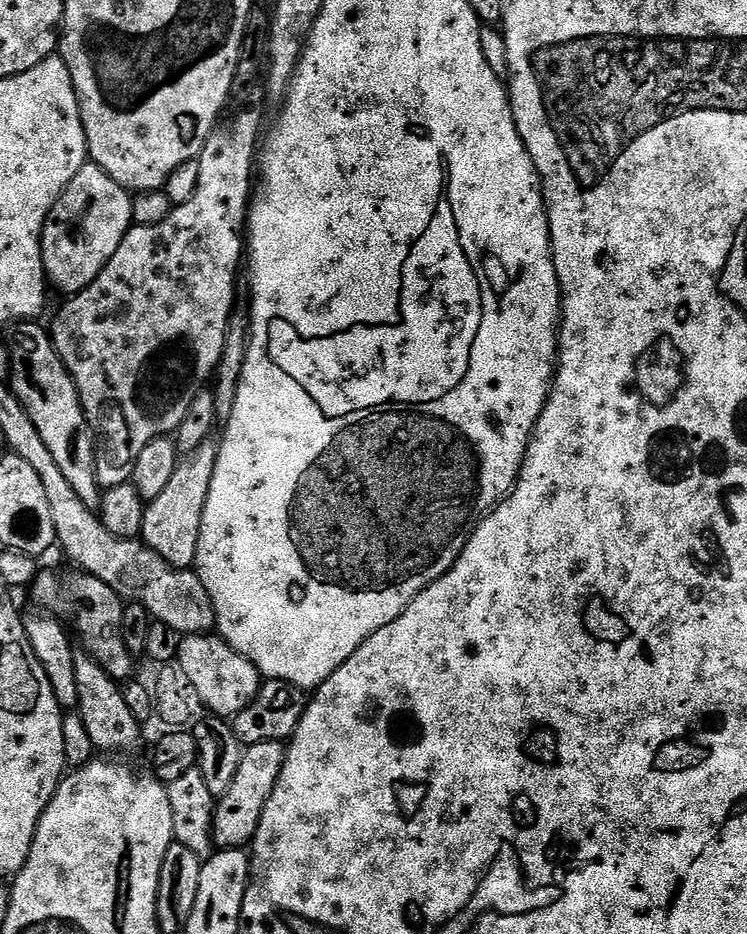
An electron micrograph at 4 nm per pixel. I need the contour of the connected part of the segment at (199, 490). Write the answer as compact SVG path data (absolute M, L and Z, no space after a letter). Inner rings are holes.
M205 442L187 453L177 463L170 482L158 498L154 498L144 510L144 531L142 539L150 548L163 555L167 564L173 568L188 570L195 565L198 538L202 526L202 514L206 506L206 494L210 494L210 478L214 478L217 445Z

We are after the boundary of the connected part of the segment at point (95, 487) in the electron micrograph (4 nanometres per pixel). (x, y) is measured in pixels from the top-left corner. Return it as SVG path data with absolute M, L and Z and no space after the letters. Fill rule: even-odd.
M36 322L17 323L11 329L12 337L7 337L6 343L12 351L10 387L30 422L34 422L38 434L42 434L46 450L54 454L54 462L58 462L58 470L62 470L66 482L70 482L74 494L78 494L88 508L96 510L102 504L102 485L96 475L98 444L84 413L74 378L52 345L49 329L38 325Z

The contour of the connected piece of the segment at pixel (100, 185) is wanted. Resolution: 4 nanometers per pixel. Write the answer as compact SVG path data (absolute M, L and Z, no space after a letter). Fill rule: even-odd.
M94 163L84 164L82 170L78 170L78 174L74 174L74 178L68 183L66 190L58 198L58 202L52 207L46 218L46 226L40 243L44 259L44 275L50 281L51 287L53 284L54 287L68 292L64 294L75 294L86 286L90 286L90 282L94 282L94 278L98 278L98 274L104 269L106 262L110 262L110 258L114 258L114 250L118 250L128 229L133 227L132 201L133 197L128 189L118 182L114 182L114 178L110 178L110 174L106 174L106 170L102 170Z

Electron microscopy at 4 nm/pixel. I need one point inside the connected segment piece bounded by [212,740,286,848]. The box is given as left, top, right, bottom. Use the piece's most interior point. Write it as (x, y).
(236, 814)

